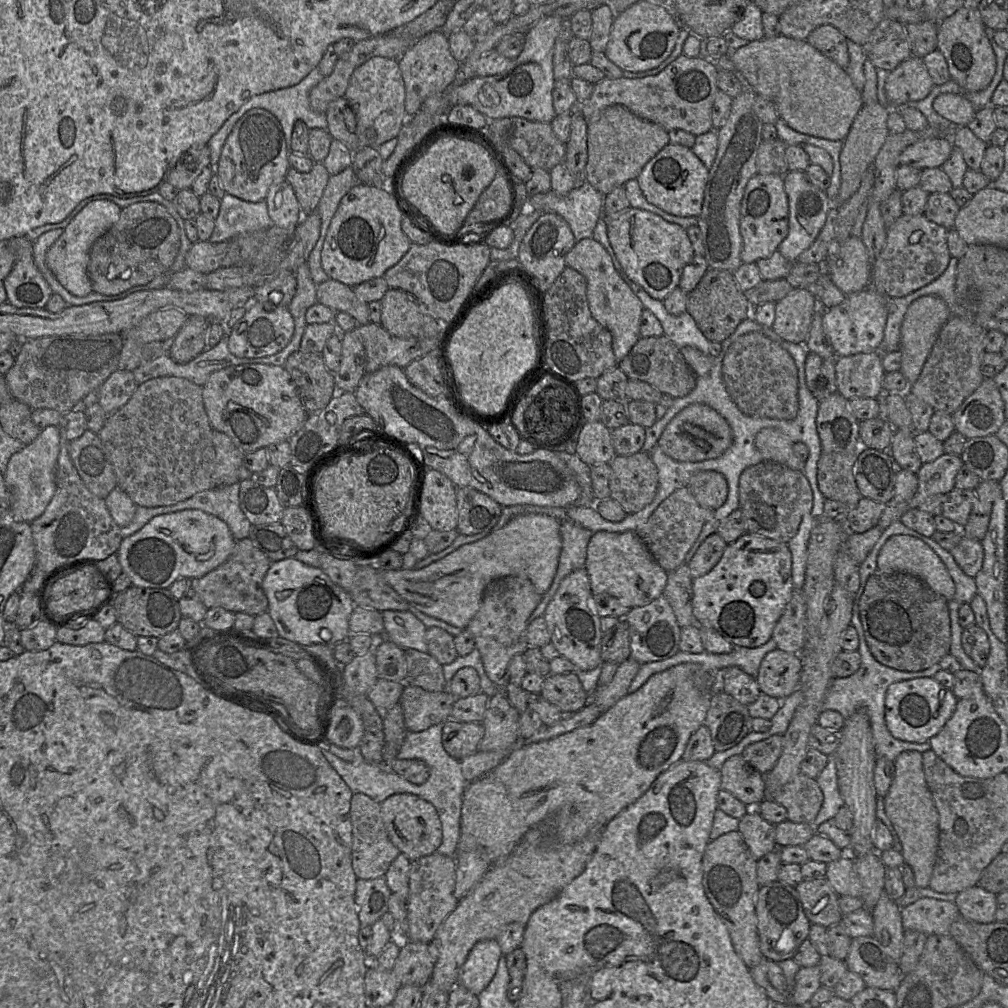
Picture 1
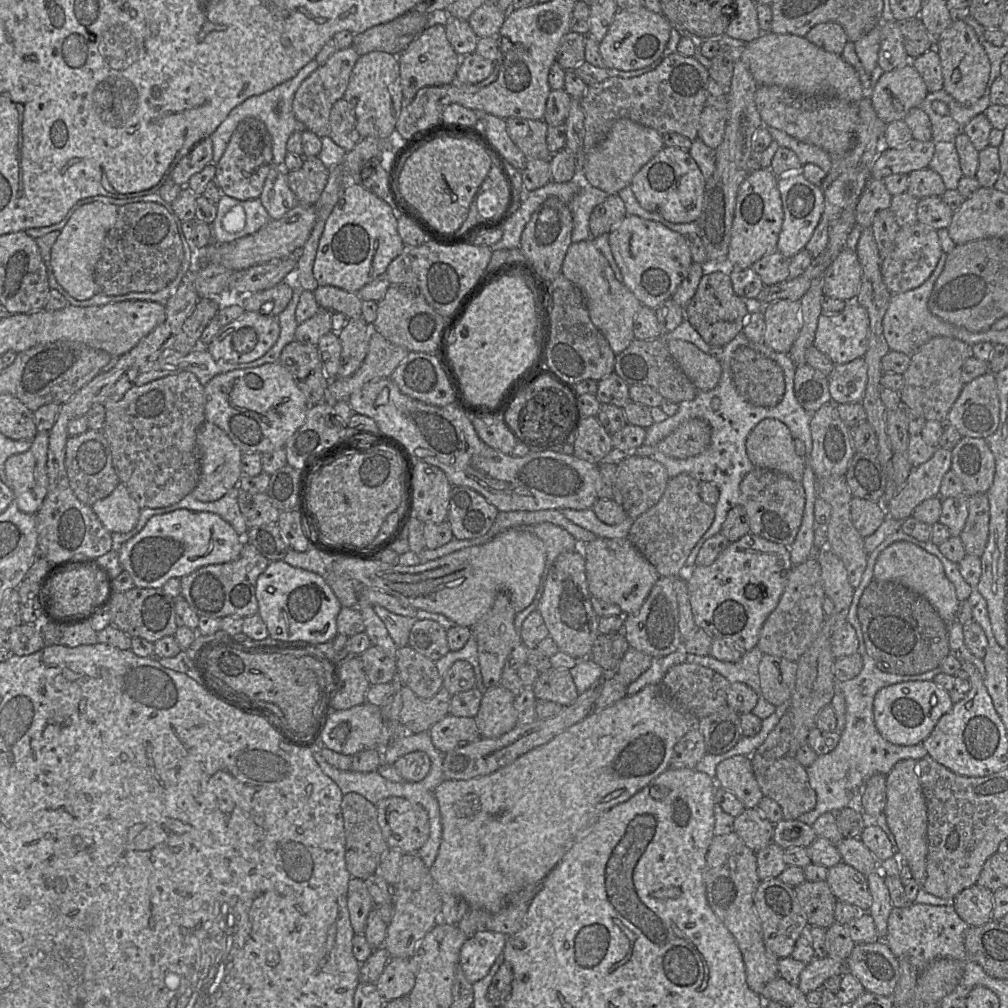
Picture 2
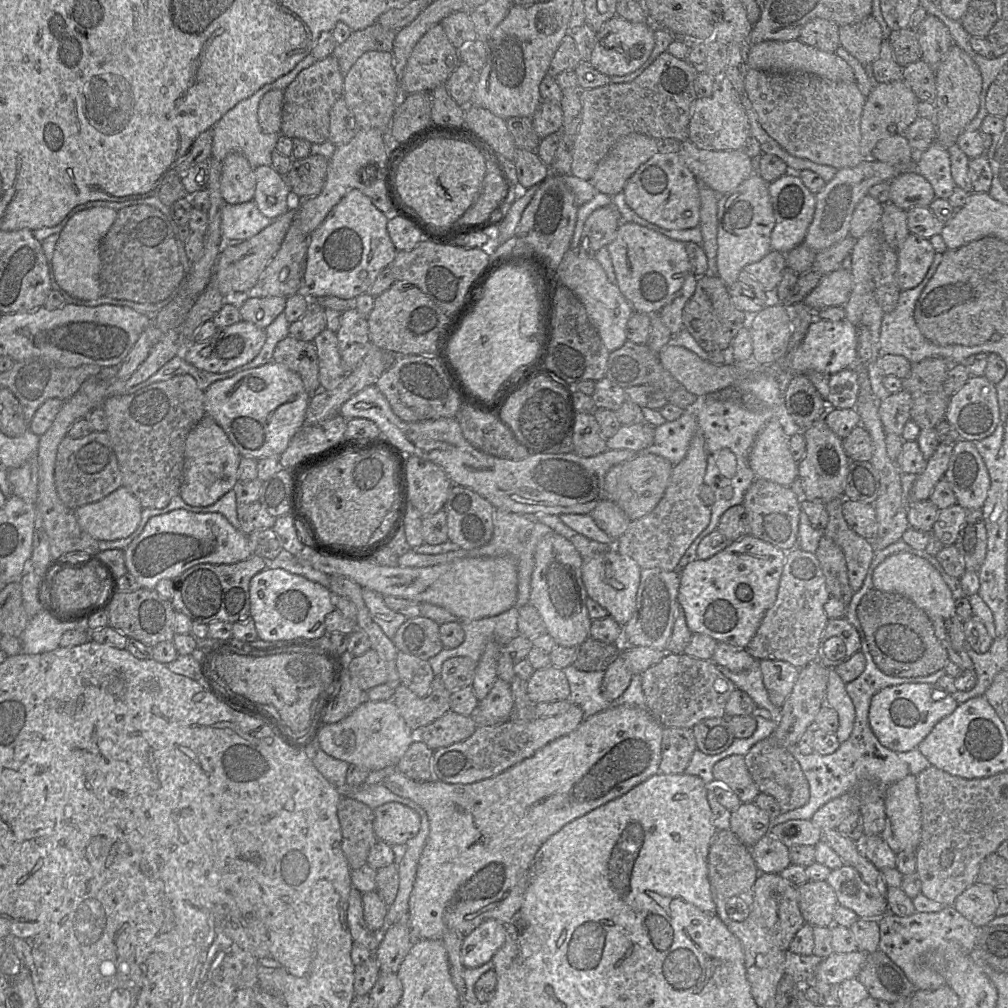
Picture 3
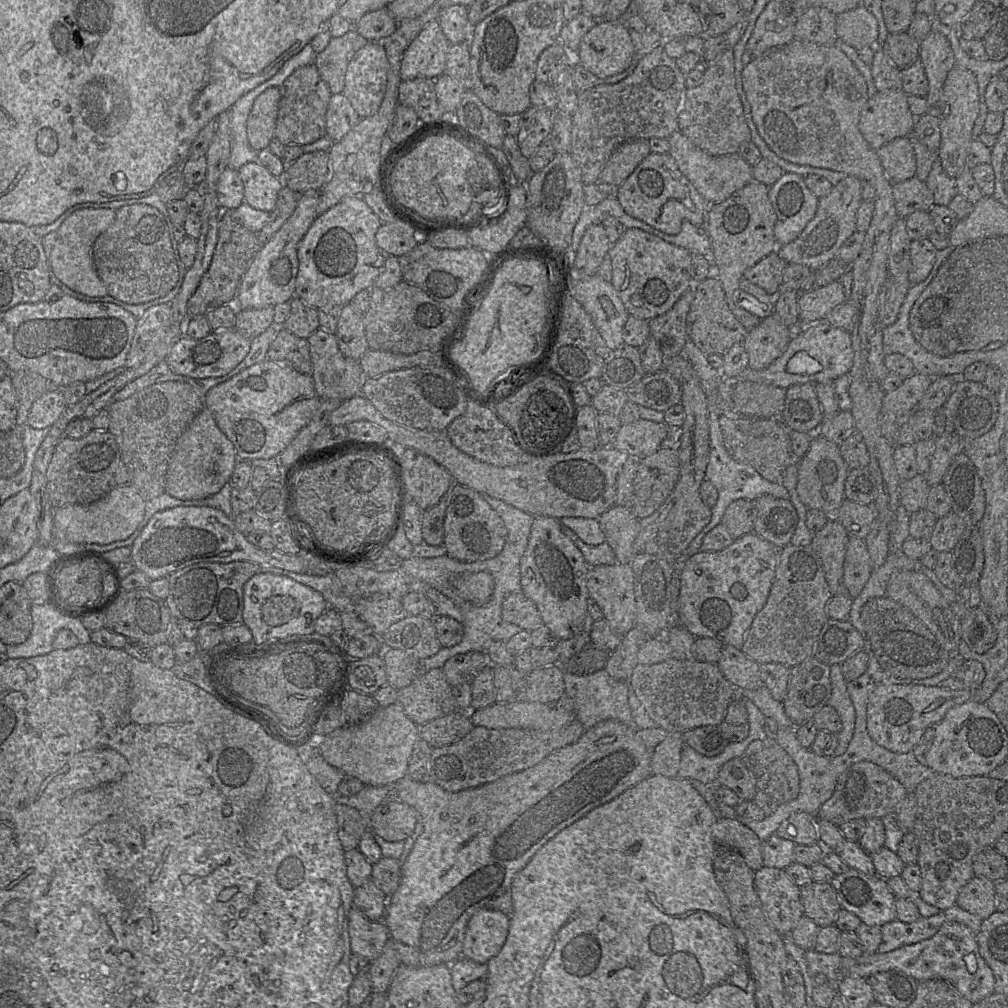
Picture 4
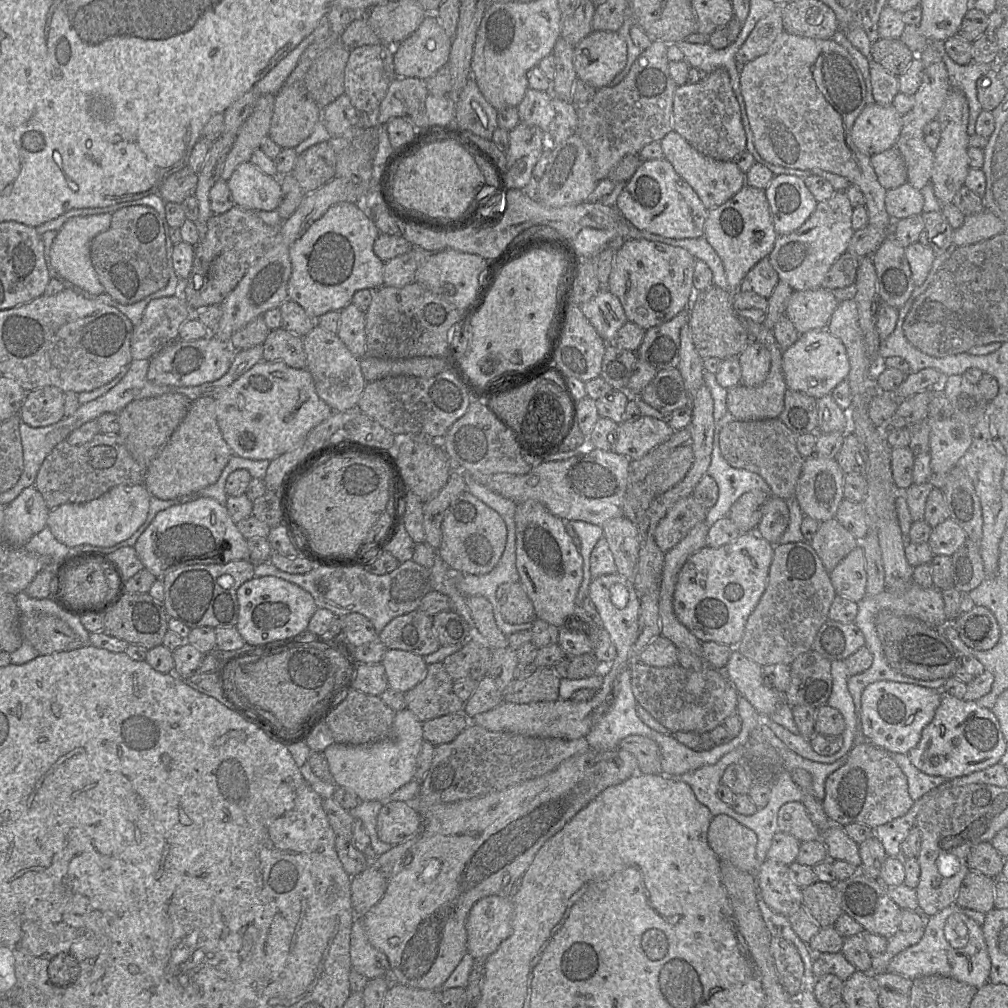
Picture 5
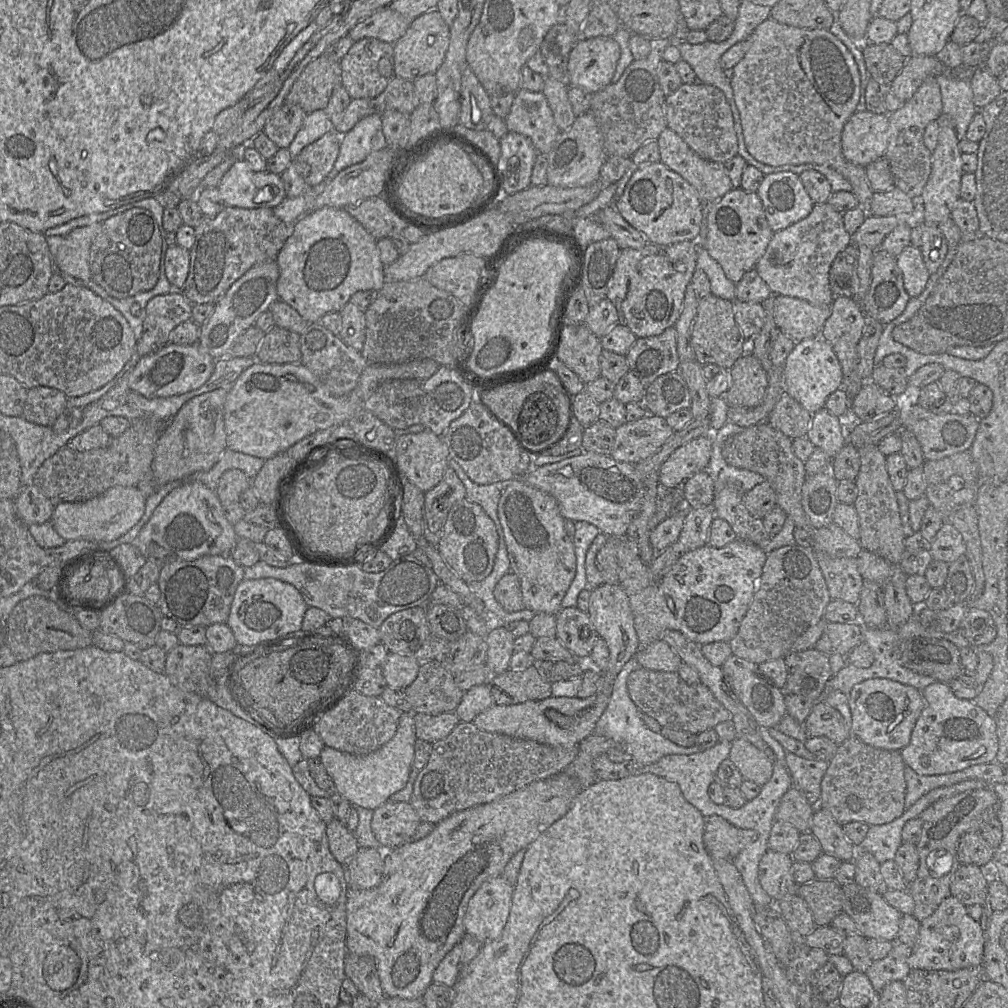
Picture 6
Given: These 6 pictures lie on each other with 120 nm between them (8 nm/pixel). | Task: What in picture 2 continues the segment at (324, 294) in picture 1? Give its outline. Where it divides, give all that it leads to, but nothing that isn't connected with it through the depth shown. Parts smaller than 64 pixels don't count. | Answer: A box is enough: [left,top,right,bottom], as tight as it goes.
[313,285,362,319]

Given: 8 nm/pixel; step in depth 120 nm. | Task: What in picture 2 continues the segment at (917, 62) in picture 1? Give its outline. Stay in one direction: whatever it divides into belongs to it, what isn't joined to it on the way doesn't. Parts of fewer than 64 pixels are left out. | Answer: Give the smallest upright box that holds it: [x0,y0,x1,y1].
[869,61,927,124]

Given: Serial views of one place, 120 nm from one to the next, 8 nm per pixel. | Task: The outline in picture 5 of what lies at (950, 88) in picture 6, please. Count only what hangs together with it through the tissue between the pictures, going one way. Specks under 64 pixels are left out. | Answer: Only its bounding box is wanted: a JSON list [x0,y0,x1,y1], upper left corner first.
[931,41,1000,136]

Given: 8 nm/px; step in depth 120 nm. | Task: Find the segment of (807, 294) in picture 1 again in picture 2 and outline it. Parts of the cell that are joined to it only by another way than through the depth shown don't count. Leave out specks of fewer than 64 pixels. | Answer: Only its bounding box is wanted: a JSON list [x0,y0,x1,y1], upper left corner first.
[762,300,800,353]

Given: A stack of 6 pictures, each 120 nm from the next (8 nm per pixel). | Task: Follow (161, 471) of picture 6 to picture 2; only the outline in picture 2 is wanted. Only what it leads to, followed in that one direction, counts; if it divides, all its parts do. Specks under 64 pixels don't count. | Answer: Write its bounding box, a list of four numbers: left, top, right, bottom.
[191,421,242,502]

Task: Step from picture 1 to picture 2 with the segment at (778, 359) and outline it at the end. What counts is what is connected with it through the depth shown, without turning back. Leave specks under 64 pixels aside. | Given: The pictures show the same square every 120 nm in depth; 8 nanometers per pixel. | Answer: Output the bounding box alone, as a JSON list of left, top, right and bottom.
[731,347,785,407]

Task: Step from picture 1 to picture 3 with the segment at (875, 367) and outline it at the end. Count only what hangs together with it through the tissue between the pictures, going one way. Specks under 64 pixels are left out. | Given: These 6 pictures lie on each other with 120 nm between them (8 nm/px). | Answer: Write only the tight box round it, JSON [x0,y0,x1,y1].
[829,365,859,406]

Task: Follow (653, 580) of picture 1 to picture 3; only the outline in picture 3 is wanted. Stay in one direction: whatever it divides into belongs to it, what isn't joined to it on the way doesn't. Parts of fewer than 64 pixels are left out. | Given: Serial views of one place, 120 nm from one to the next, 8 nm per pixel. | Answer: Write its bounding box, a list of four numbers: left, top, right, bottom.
[585,548,644,623]

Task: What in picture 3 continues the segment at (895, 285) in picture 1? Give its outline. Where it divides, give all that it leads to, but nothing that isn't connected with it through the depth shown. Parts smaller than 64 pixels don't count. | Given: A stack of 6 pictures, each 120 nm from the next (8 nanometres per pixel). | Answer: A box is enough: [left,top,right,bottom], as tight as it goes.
[898,232,937,289]

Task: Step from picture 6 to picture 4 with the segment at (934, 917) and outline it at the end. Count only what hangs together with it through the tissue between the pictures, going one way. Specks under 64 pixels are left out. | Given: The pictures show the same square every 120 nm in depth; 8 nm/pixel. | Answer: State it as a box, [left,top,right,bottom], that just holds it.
[841,922,994,1004]

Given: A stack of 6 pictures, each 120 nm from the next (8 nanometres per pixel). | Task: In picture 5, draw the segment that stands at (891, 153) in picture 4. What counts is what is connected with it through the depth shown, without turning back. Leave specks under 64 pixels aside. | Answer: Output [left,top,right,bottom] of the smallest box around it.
[870,146,907,190]

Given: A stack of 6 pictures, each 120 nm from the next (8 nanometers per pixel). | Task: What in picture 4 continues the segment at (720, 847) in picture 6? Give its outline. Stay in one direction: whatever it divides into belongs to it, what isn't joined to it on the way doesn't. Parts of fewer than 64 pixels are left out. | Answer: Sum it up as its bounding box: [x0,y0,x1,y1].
[712,817,763,871]

